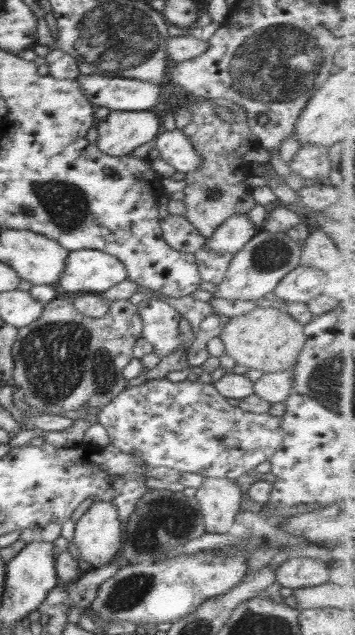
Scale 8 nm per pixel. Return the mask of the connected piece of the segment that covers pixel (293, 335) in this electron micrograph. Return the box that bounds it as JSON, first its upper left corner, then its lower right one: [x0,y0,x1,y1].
[218,306,307,373]

